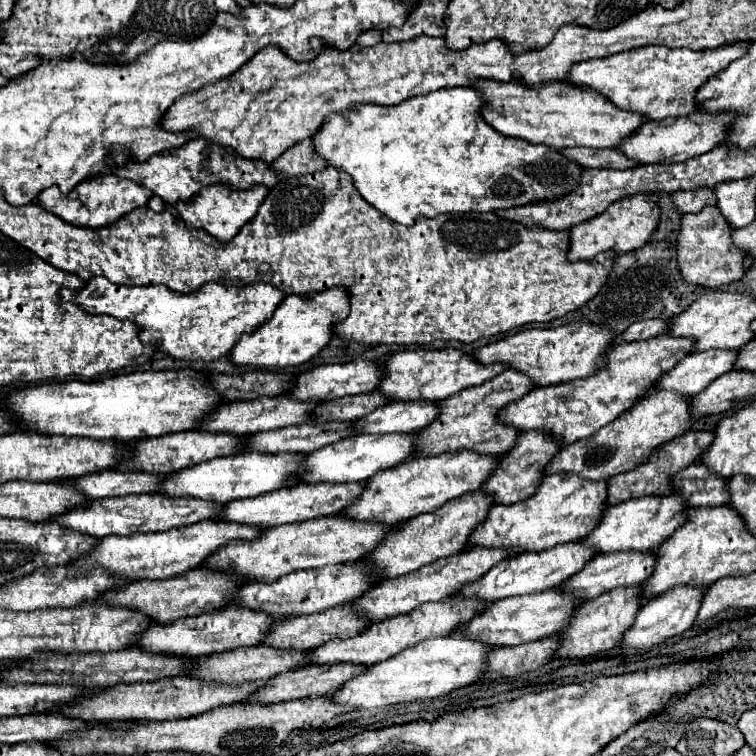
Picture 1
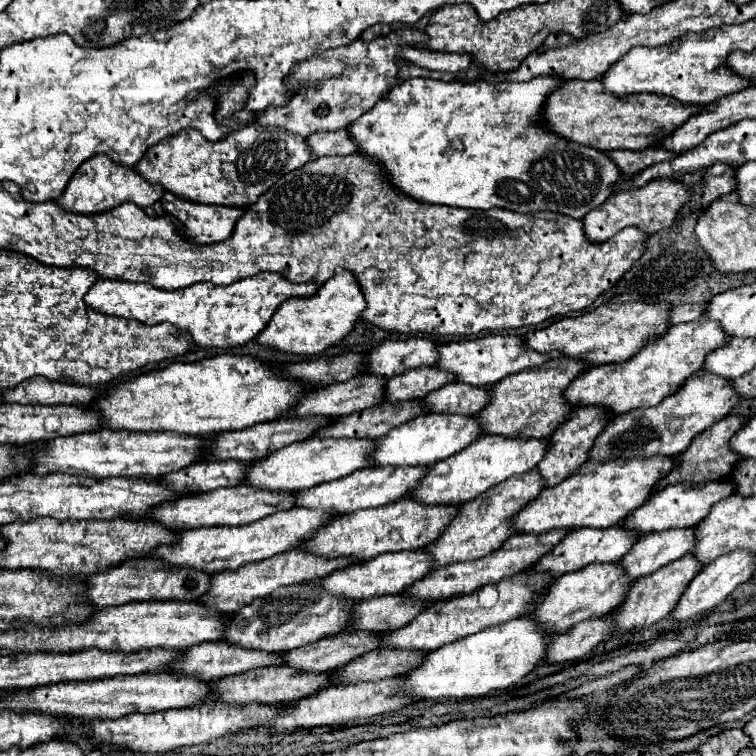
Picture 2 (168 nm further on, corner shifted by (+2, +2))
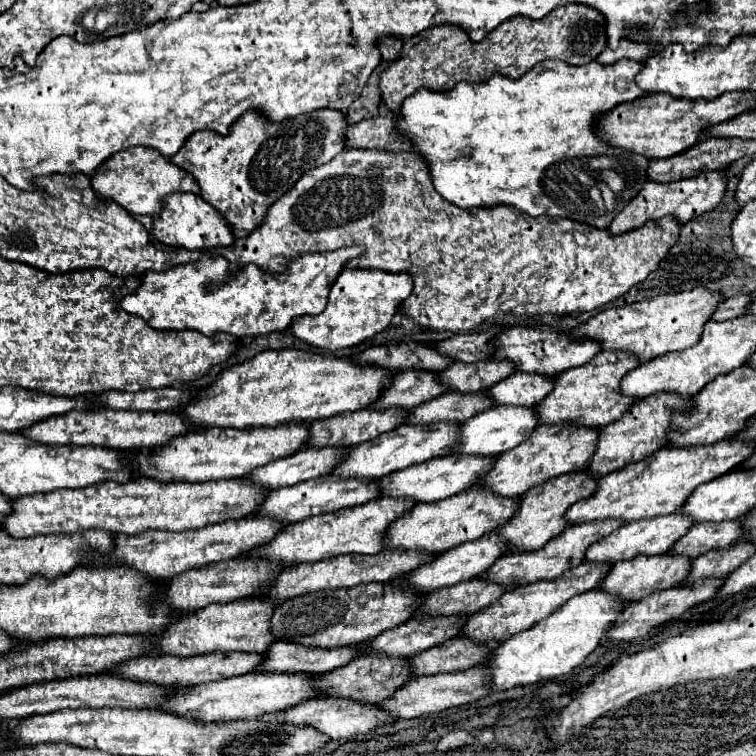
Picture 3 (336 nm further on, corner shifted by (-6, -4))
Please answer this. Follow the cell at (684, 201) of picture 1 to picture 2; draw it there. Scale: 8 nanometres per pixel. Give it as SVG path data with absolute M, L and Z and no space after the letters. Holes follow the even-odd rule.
M714 164L704 172L704 192L702 206L706 208L718 196L730 194L734 190L734 168L726 168L726 164Z

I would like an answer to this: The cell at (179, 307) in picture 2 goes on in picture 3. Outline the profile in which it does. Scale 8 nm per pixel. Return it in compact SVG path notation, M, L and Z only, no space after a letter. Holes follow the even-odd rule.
M362 246L340 248L334 252L310 252L288 262L288 268L280 274L268 274L266 270L254 264L242 266L238 272L230 274L228 262L224 258L204 254L196 262L178 264L166 272L144 272L142 286L138 288L138 292L128 294L118 304L126 312L142 316L156 330L198 330L204 336L212 336L214 332L226 332L236 338L252 338L270 332L282 332L298 316L320 314L328 304L328 290L336 282L338 274L344 270L346 262L360 258L362 254L364 254Z

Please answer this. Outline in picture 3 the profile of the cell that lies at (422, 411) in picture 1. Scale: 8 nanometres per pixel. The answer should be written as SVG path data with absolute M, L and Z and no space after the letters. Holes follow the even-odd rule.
M516 372L510 378L488 388L490 398L496 406L536 406L554 390L554 376Z

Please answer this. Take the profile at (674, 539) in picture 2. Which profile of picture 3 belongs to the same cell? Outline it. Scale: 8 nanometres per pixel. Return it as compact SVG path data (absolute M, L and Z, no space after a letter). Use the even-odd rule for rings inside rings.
M720 520L720 522L698 522L690 532L680 538L670 552L684 554L688 558L698 558L708 550L730 546L732 542L744 538L742 520Z

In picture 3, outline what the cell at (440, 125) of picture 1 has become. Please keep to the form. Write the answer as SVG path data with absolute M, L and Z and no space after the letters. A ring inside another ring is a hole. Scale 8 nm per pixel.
M622 58L606 66L596 60L586 66L568 66L558 60L542 60L516 80L494 74L490 80L478 84L460 82L448 92L420 88L404 100L404 116L394 120L400 132L426 158L434 186L448 202L464 210L508 204L526 212L528 216L560 216L596 228L608 228L620 210L642 190L644 182L648 180L646 172L650 160L600 140L600 136L594 132L594 122L598 116L610 112L618 104L646 96L644 90L638 90L634 80L642 66L642 60L630 58ZM614 156L624 156L624 166Z

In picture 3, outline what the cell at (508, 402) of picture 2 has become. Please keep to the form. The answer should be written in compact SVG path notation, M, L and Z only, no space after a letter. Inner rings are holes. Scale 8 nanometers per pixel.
M602 350L588 364L558 374L554 392L548 394L538 406L534 406L536 412L540 414L540 422L542 424L574 422L578 426L588 428L600 428L606 426L608 422L614 422L636 402L636 398L624 396L620 392L620 380L626 376L626 372L634 370L636 366L640 366L640 360L630 352Z

